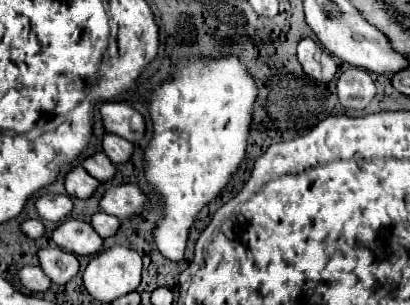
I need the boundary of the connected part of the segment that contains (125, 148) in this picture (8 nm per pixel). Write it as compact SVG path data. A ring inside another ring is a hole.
M105 134L101 146L113 164L127 162L131 158L131 152L133 152L133 144L117 134Z

